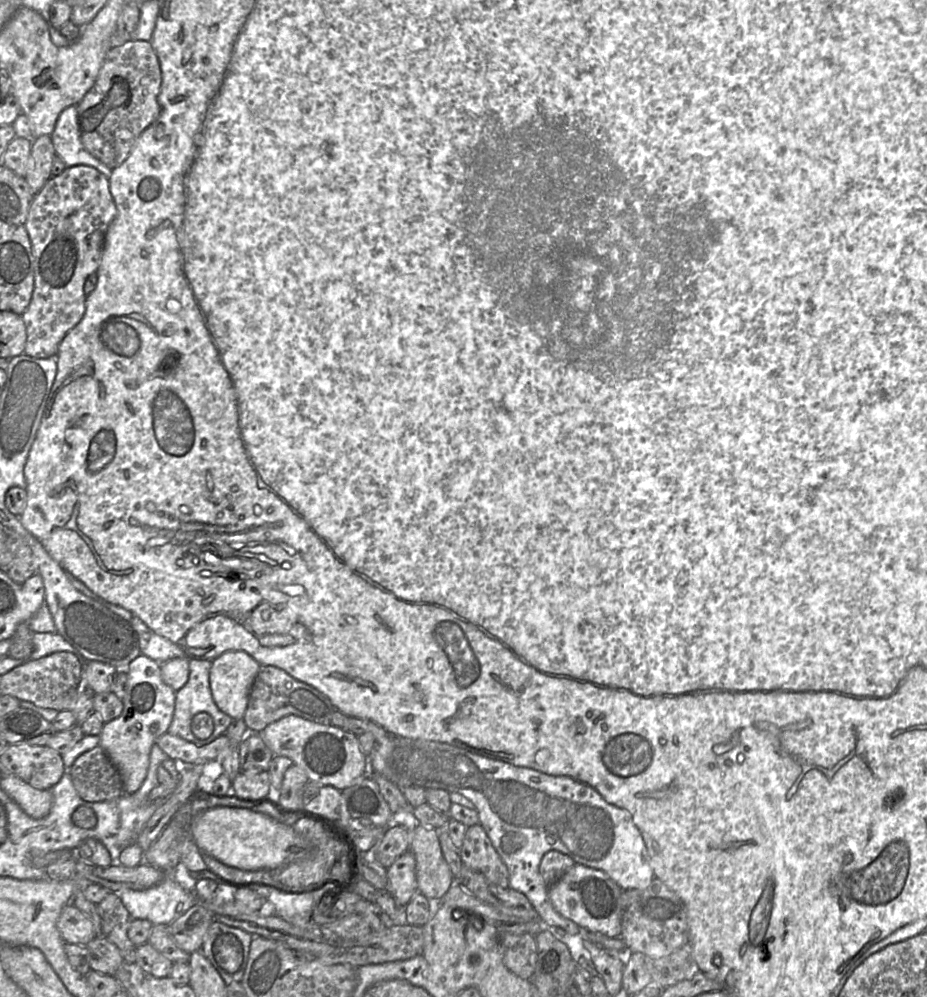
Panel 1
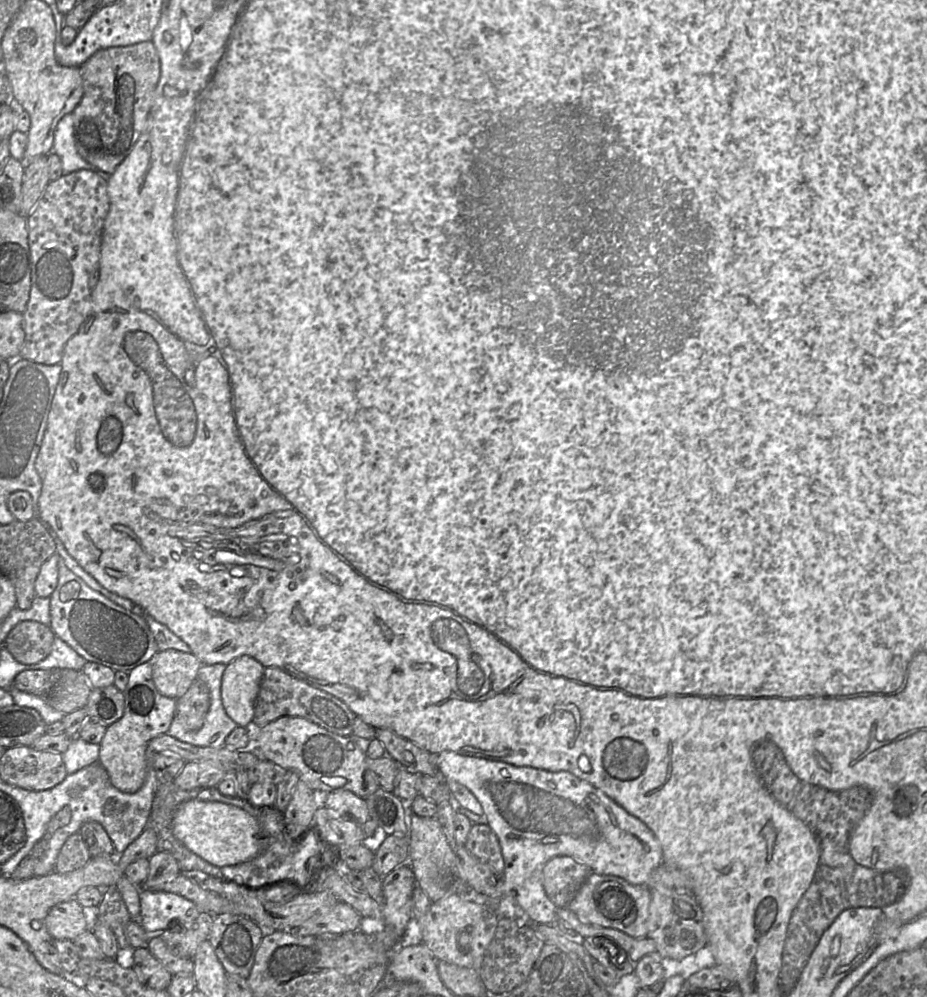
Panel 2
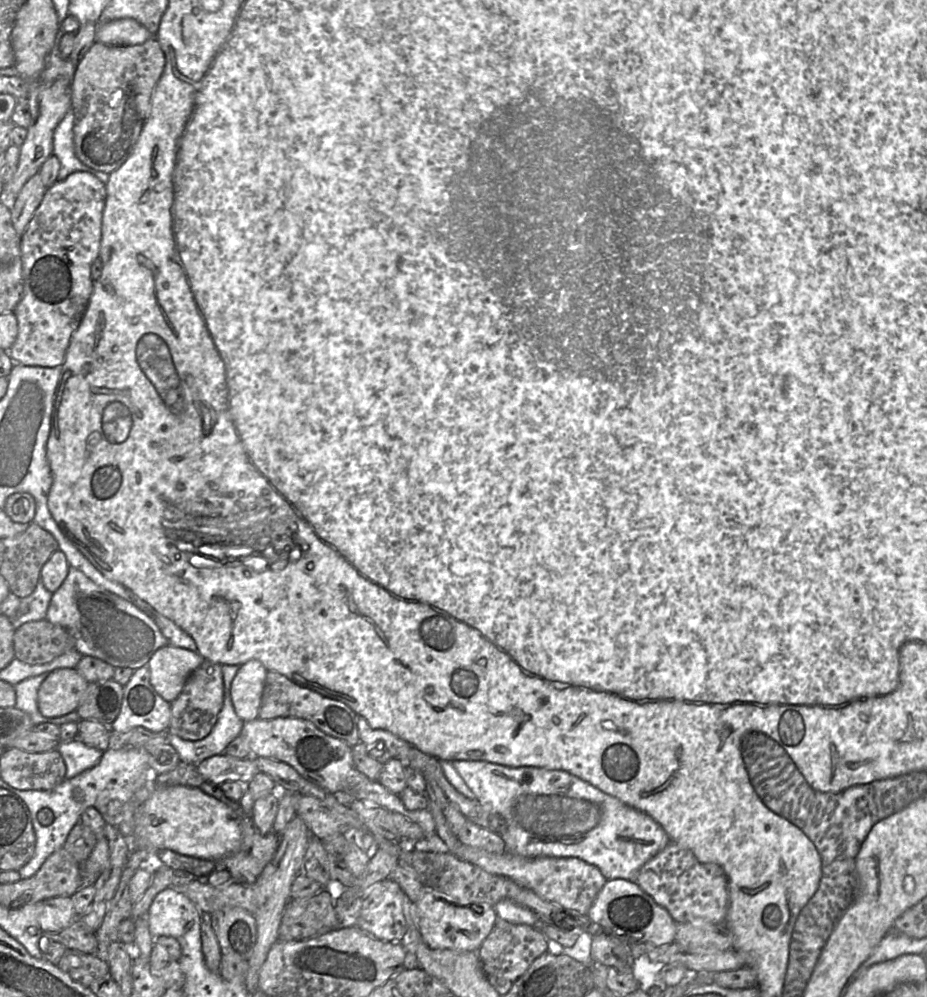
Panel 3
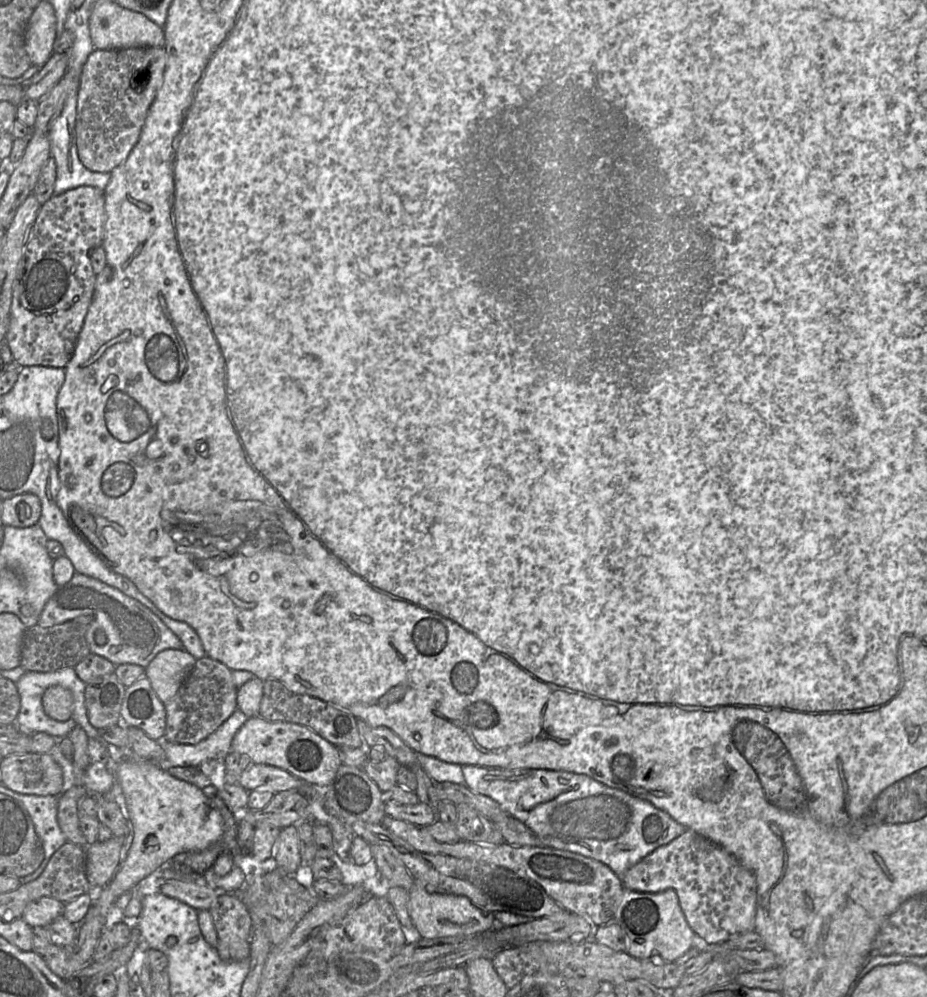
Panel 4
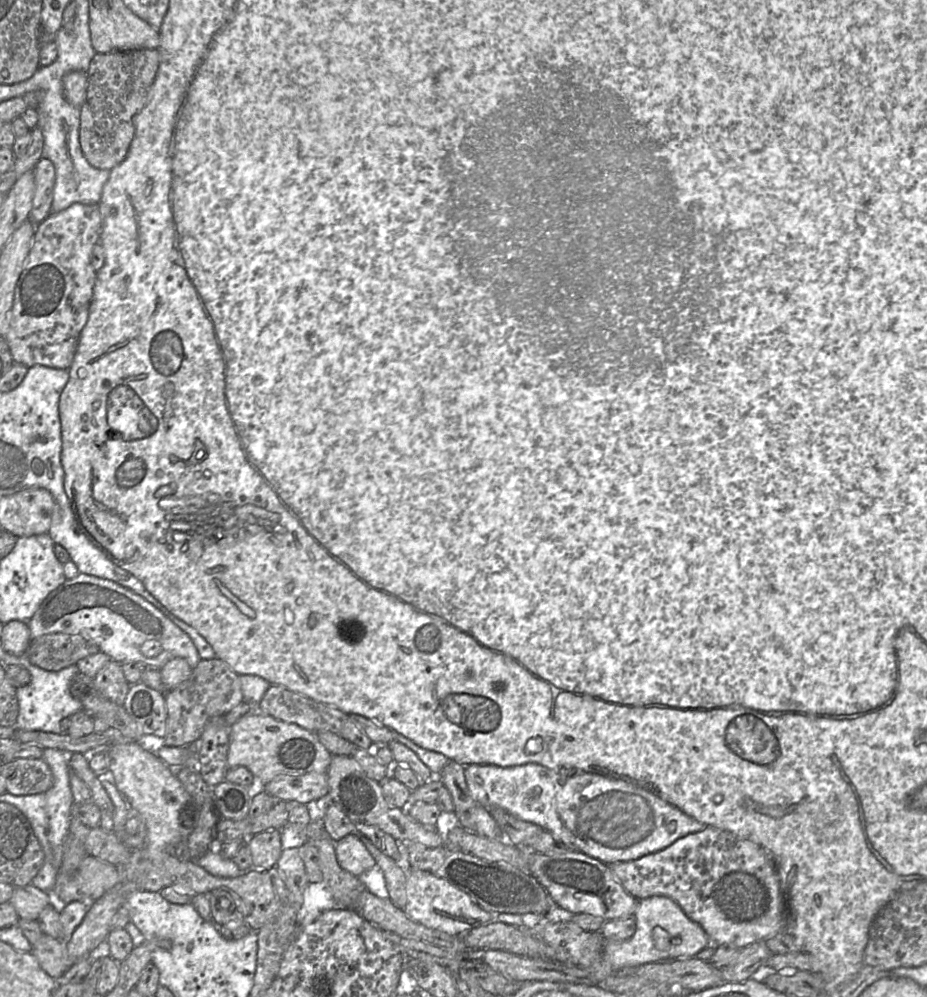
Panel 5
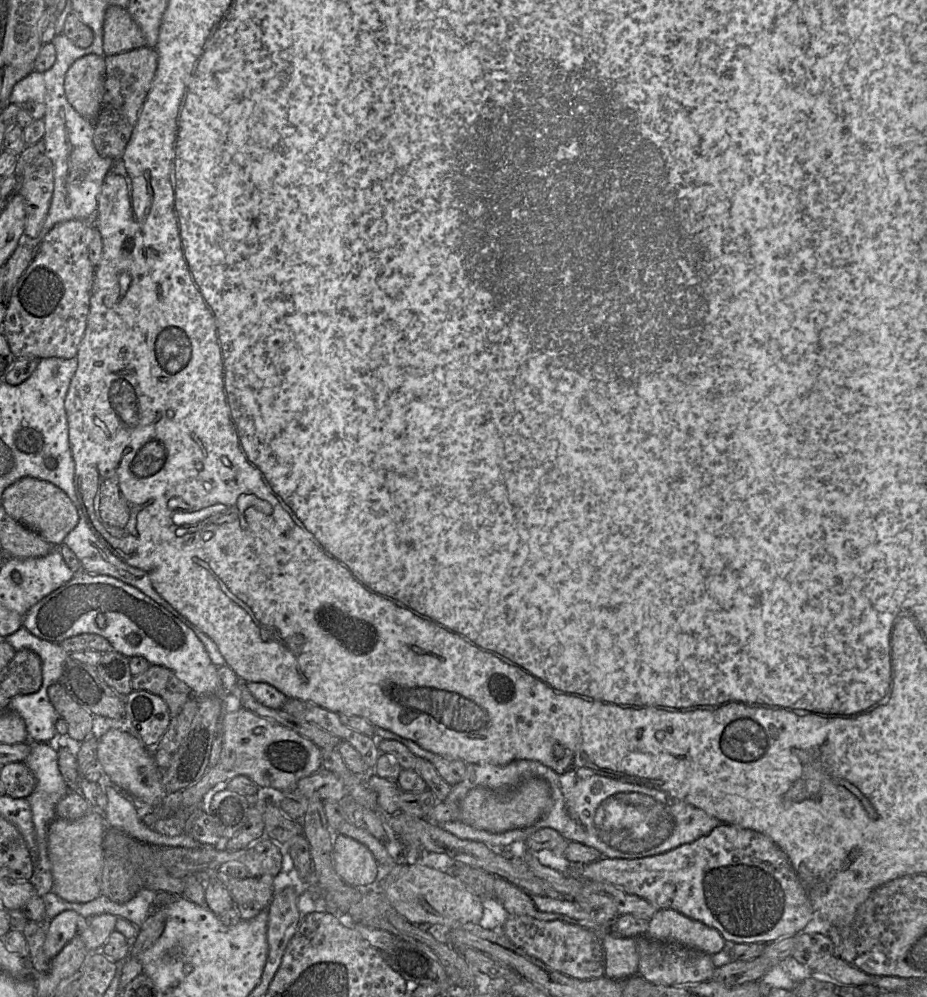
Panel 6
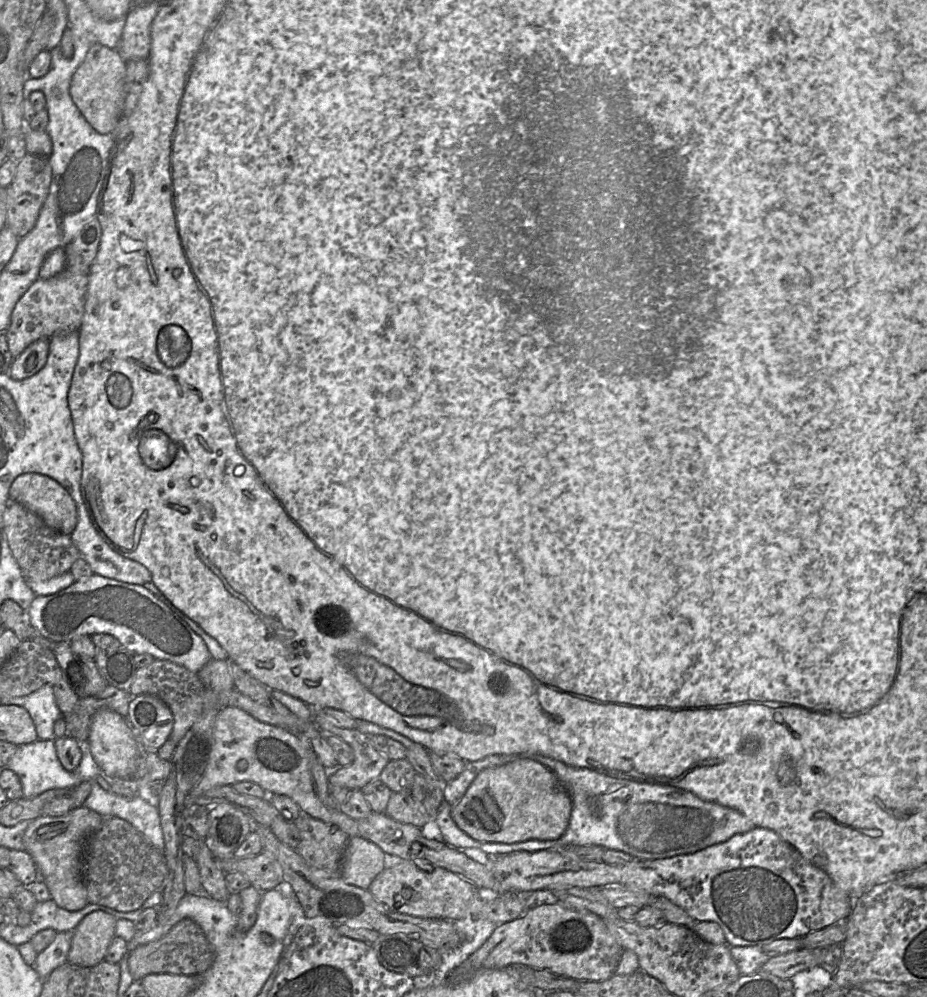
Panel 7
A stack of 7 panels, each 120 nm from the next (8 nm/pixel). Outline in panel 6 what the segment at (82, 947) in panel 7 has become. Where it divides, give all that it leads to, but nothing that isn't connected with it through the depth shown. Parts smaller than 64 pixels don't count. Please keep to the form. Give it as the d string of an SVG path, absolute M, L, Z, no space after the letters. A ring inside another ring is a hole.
M101 914L81 921L79 934L90 953L101 950L111 933L116 929L118 917Z

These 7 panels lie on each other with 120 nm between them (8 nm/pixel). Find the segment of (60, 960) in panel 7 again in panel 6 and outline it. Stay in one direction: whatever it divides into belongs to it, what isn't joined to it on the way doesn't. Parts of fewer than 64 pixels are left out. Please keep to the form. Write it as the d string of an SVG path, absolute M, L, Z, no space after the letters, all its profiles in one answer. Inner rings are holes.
M66 910L47 922L47 937L44 950L48 958L55 958L64 946L70 942L81 929L81 916Z

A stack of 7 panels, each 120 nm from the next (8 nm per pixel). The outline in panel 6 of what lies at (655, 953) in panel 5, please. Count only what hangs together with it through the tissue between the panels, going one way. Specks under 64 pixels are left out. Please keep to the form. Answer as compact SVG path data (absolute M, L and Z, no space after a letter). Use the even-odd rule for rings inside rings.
M658 909L649 920L644 935L653 940L677 943L709 955L728 946L716 929L672 909ZM611 930L604 934L595 932L605 951L605 975L611 979L623 979L638 973L639 954L635 938L623 937Z

